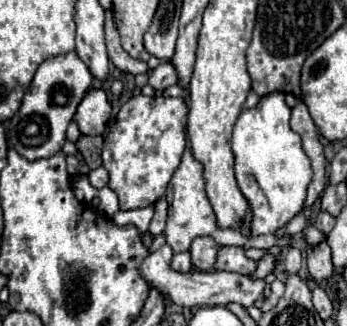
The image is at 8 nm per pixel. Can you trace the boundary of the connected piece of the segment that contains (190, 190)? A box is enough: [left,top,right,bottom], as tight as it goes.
[166,147,294,253]

